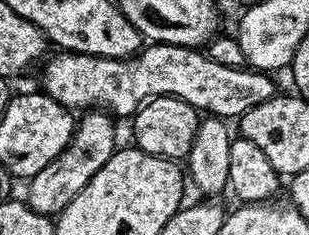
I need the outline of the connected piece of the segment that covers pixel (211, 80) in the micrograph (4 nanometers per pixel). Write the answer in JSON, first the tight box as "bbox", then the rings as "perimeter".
{"bbox":[42,43,277,117],"perimeter":[[[151,43],[129,59],[110,59],[64,50],[55,54],[59,55],[52,54],[46,60],[42,90],[68,109],[102,109],[115,117],[131,117],[148,99],[172,95],[208,116],[238,117],[277,94],[270,74],[262,70],[221,65],[193,47]]]}

